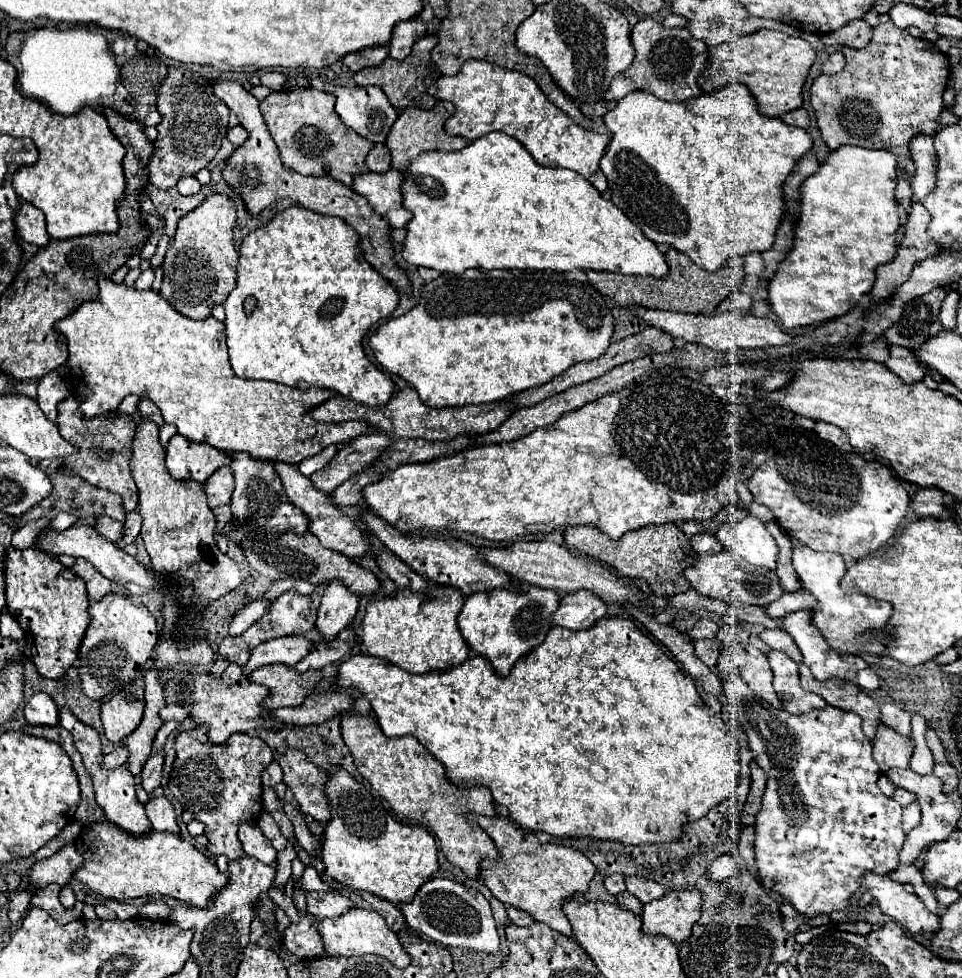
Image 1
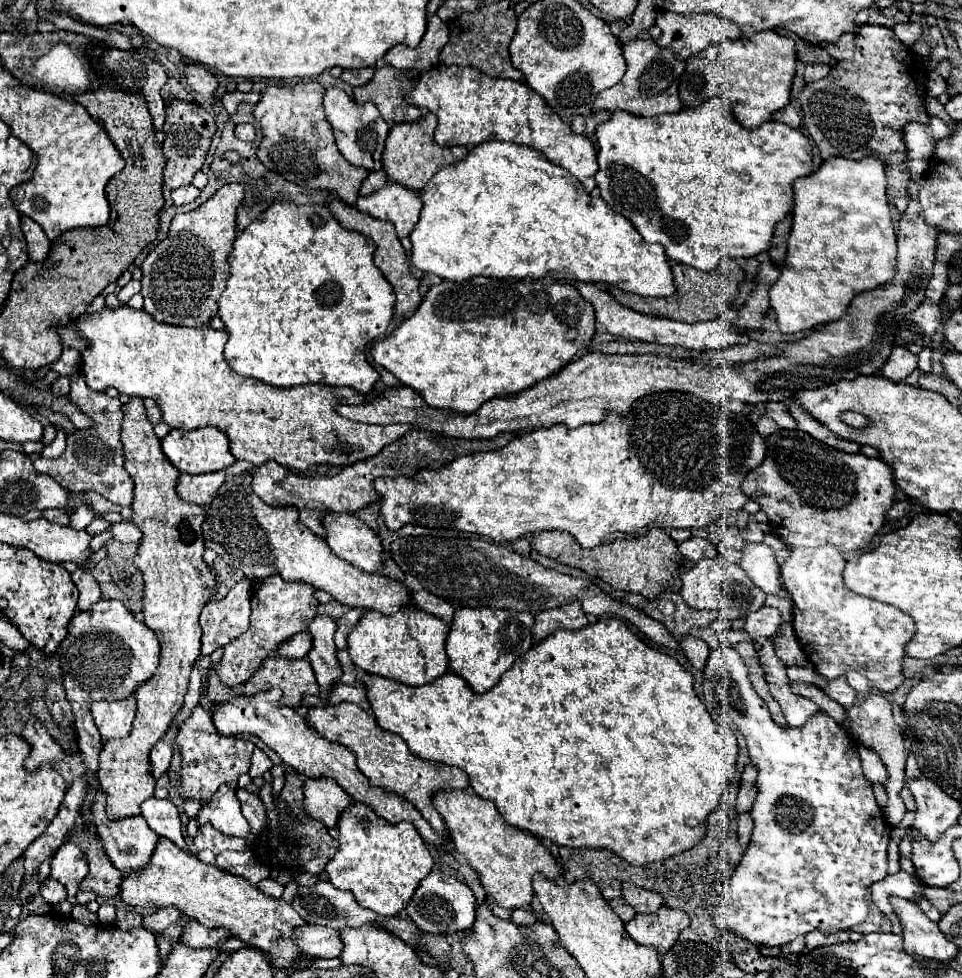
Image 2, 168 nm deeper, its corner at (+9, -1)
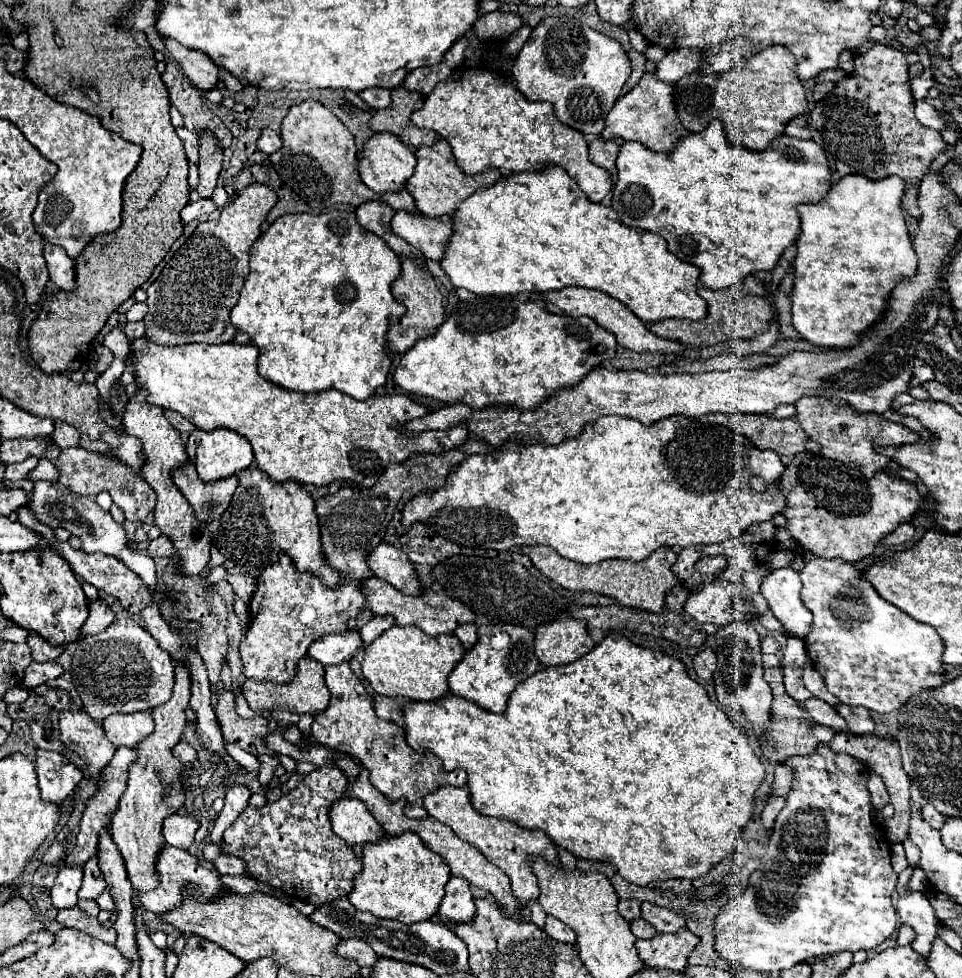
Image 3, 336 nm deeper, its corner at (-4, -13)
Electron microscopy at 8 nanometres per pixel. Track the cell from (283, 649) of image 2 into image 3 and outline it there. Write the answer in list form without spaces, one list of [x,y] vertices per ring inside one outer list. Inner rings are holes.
[[[347,630],[343,634],[329,634],[309,646],[307,656],[321,662],[323,666],[341,664],[343,660],[351,660],[355,652],[361,650],[361,638],[355,630]]]

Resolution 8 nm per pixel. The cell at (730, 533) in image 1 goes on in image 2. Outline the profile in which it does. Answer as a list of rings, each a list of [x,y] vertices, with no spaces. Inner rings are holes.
[[[746,542],[740,566],[764,594],[788,598],[788,592],[780,586],[780,566],[776,562],[776,554],[772,548],[768,548],[762,542]]]

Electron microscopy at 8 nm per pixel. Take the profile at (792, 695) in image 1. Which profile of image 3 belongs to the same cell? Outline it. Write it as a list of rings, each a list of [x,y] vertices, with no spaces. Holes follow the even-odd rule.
[[[811,722],[809,732],[811,732],[819,742],[829,742],[829,740],[833,738],[833,734],[835,734],[835,730],[833,730],[833,728],[827,728],[827,726],[817,724],[817,722]]]

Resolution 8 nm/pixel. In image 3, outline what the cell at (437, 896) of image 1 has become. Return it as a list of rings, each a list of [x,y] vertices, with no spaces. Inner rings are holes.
[[[453,876],[445,886],[445,896],[439,906],[439,920],[443,924],[469,924],[477,914],[475,898],[469,890],[469,882]]]

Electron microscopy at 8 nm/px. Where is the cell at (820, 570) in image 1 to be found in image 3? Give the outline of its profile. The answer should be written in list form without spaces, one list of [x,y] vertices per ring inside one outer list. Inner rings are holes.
[[[811,556],[805,562],[805,568],[801,570],[801,582],[801,598],[813,614],[811,630],[805,638],[807,654],[817,672],[823,676],[827,690],[835,694],[843,704],[865,706],[869,710],[885,714],[905,706],[911,696],[917,696],[927,688],[937,688],[943,684],[945,670],[941,664],[941,636],[937,636],[937,632],[927,624],[915,622],[911,616],[883,600],[873,590],[873,586],[863,580],[861,572],[855,566],[841,558],[827,560]]]

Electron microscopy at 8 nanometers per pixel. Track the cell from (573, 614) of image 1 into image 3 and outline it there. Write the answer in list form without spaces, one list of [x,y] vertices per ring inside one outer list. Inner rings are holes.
[[[565,618],[543,624],[535,630],[535,654],[545,666],[569,664],[595,646],[587,622]]]

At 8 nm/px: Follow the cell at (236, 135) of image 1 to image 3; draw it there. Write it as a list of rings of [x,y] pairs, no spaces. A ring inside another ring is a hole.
[[[265,128],[257,140],[257,146],[261,152],[265,154],[273,154],[281,148],[281,136],[277,132],[273,132],[271,128]]]

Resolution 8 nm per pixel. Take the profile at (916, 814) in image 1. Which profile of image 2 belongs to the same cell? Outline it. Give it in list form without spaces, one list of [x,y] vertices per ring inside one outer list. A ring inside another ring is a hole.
[[[872,692],[864,702],[846,710],[844,728],[846,728],[848,736],[852,736],[852,740],[856,740],[858,744],[874,750],[880,756],[880,760],[884,762],[884,766],[888,770],[888,780],[884,782],[884,788],[886,788],[886,794],[888,794],[888,804],[884,806],[884,820],[890,826],[896,826],[906,814],[906,806],[900,800],[900,790],[904,788],[904,764],[906,764],[908,752],[906,752],[904,740],[902,740],[900,726],[894,722],[890,702],[880,692]]]

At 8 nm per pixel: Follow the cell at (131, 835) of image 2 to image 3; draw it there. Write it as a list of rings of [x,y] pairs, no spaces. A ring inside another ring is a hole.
[[[163,846],[157,854],[157,876],[159,876],[159,886],[153,888],[151,892],[137,892],[137,902],[155,912],[155,914],[163,914],[175,906],[181,904],[181,890],[185,888],[185,884],[195,884],[199,890],[197,890],[197,898],[199,900],[211,900],[215,896],[221,894],[223,890],[223,882],[219,880],[219,874],[215,870],[209,870],[205,868],[203,864],[197,862],[197,858],[189,856],[189,852],[185,850],[177,850],[173,846]]]

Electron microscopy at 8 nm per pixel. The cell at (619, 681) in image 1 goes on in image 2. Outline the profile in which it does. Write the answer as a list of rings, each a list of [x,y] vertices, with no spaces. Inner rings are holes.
[[[600,618],[596,624],[590,624],[578,632],[556,630],[552,636],[534,644],[532,650],[520,656],[520,660],[516,660],[516,664],[508,672],[504,672],[502,680],[484,694],[472,692],[472,688],[468,688],[468,684],[454,672],[446,672],[434,682],[416,688],[394,682],[390,678],[368,674],[364,676],[364,684],[368,688],[368,700],[372,704],[380,728],[402,736],[412,754],[424,760],[458,766],[464,772],[468,772],[470,786],[476,788],[476,794],[480,798],[492,800],[498,806],[500,814],[508,820],[508,824],[528,830],[538,838],[548,838],[558,846],[612,850],[616,856],[620,856],[632,866],[666,860],[700,844],[706,832],[706,818],[714,808],[718,808],[722,794],[736,772],[736,736],[712,720],[706,706],[698,700],[694,692],[692,674],[684,670],[676,658],[646,646],[620,618]]]

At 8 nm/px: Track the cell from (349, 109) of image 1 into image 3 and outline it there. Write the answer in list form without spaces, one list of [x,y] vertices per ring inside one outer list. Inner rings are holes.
[[[375,132],[365,144],[359,156],[359,176],[373,192],[395,192],[405,186],[409,176],[413,174],[417,160],[409,146],[401,144],[401,140],[391,132]]]

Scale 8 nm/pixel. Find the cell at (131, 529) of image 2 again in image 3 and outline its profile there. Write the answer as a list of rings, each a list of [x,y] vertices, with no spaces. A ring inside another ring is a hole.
[[[159,536],[155,540],[149,542],[149,548],[147,548],[149,556],[171,556],[173,554],[173,544],[169,544],[169,540],[165,536]]]

